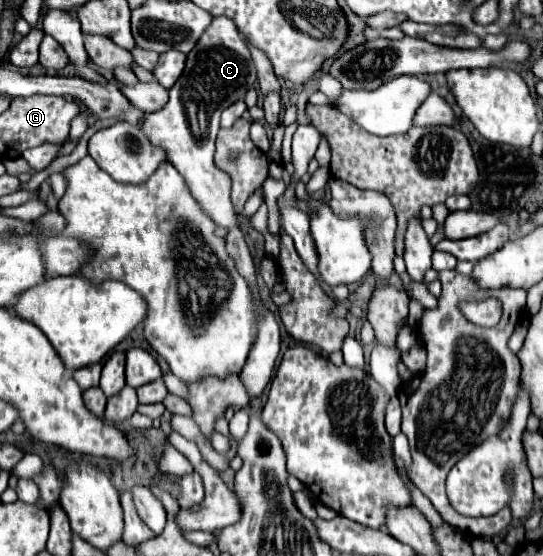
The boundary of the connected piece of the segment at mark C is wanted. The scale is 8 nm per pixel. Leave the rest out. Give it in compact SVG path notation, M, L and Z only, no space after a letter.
M215 17L213 23L205 29L205 35L197 41L193 51L187 53L185 71L177 83L169 89L169 101L153 113L147 113L139 129L145 131L153 147L165 151L167 161L185 177L193 197L199 201L201 209L217 223L229 229L225 241L229 255L235 259L239 273L247 279L253 295L259 299L255 283L255 265L249 255L245 237L237 225L237 215L233 211L229 189L229 175L219 171L213 163L215 137L219 131L219 115L223 109L233 105L237 99L243 99L245 93L255 85L255 67L245 45L245 39L239 35L235 23L227 17Z

